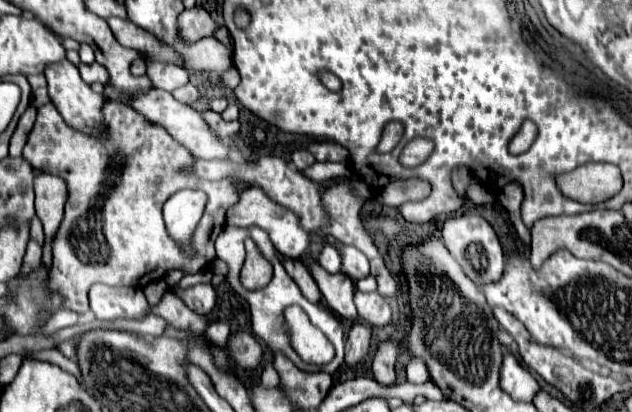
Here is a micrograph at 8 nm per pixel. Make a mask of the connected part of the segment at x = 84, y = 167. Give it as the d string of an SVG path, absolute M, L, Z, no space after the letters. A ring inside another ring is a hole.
M106 100L102 106L102 116L106 122L106 132L102 138L80 132L64 122L60 112L52 102L38 108L36 124L28 136L24 146L24 158L30 160L34 168L40 168L48 174L56 174L66 180L68 184L68 202L66 214L60 224L60 230L54 238L54 260L52 270L49 271L48 287L52 292L60 292L66 302L64 308L70 308L78 314L84 314L88 308L88 290L92 284L106 284L106 286L138 286L138 280L156 270L186 270L188 274L196 274L202 268L210 266L216 258L214 243L216 236L224 230L224 220L228 208L232 208L240 200L238 188L228 188L228 178L224 180L202 180L192 172L196 158L176 142L168 130L156 126L130 110L126 104L116 104ZM182 188L202 188L206 192L208 201L203 216L191 237L193 254L186 254L180 244L172 242L164 218L162 206L164 202Z

